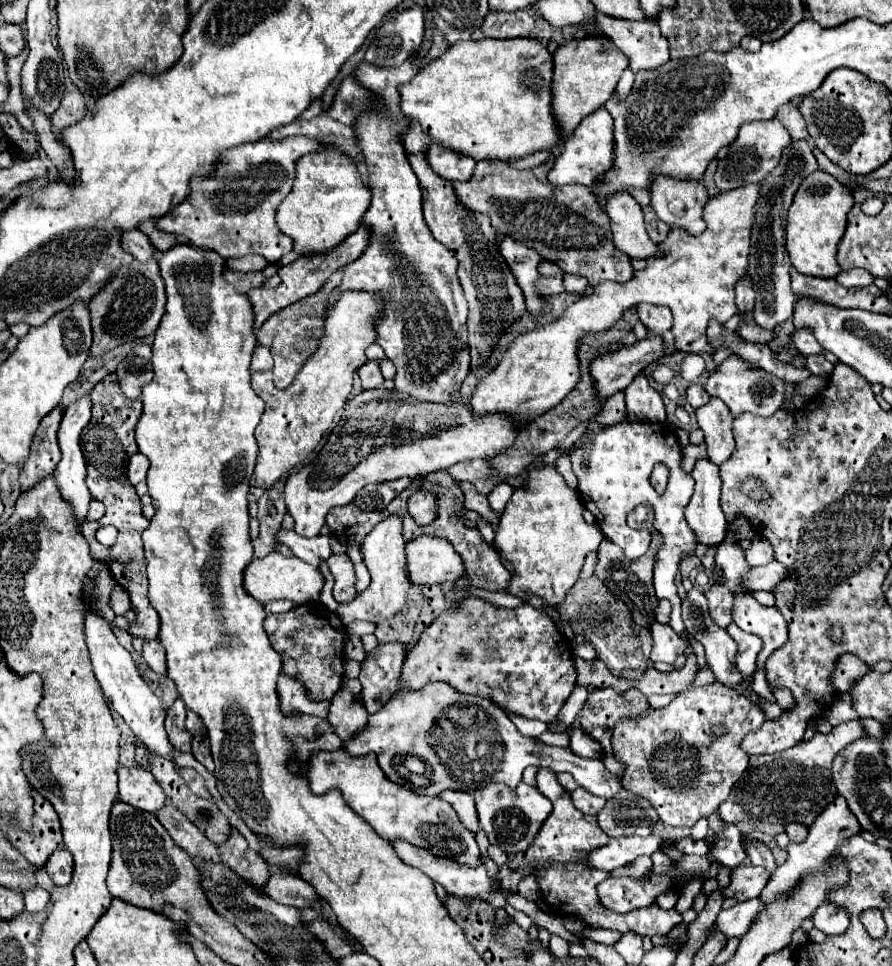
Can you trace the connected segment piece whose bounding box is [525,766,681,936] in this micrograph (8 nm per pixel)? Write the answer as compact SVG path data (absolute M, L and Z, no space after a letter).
M539 766L537 770L537 790L547 796L553 802L553 812L551 816L543 822L535 844L531 844L531 848L525 852L527 860L543 860L547 858L551 864L543 870L539 870L537 884L541 888L543 900L549 906L551 912L555 914L567 914L567 916L579 916L585 924L589 926L599 926L599 928L607 928L607 930L617 930L617 932L637 932L639 936L663 936L667 934L675 924L681 922L681 914L677 914L675 910L661 910L657 904L653 904L651 908L643 908L643 910L635 910L629 914L615 914L607 908L603 908L597 902L597 884L603 882L609 874L601 872L601 870L591 870L585 866L585 856L587 852L603 846L609 842L609 836L599 828L597 818L583 814L581 810L577 810L571 802L571 796L567 790L563 790L563 786L557 782L557 776L553 770Z

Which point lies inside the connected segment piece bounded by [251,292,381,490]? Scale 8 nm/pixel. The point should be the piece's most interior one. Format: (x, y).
(294, 420)

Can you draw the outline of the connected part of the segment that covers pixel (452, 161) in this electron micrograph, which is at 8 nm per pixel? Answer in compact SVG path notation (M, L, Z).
M433 142L429 146L429 152L427 152L427 160L431 164L431 168L443 176L445 180L459 180L459 182L465 182L471 178L473 170L475 170L475 160L457 152L457 150L451 150L451 148L445 148L443 144L439 142Z

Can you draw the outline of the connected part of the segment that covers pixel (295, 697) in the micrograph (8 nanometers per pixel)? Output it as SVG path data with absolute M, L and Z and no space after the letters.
M281 674L277 678L277 694L281 702L281 712L287 718L293 716L315 716L315 718L325 718L327 716L327 704L329 702L313 702L303 684L295 680L289 674Z

